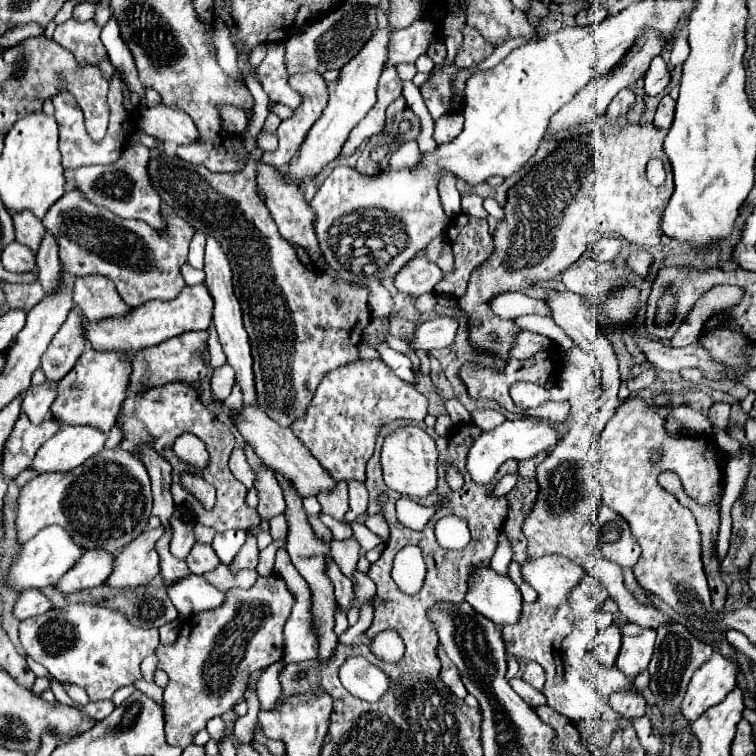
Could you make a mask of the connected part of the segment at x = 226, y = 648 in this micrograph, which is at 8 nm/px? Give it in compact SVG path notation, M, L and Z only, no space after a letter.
M271 573L259 577L247 591L237 587L229 589L225 601L217 609L207 609L183 621L173 645L157 647L157 667L169 675L169 685L163 693L165 739L169 745L191 745L193 735L205 729L211 717L223 715L235 707L253 671L281 661L285 653L283 625L291 607L293 593L289 593L285 581L277 573Z

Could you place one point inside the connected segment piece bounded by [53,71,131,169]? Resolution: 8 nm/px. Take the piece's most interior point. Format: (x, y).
(78, 149)

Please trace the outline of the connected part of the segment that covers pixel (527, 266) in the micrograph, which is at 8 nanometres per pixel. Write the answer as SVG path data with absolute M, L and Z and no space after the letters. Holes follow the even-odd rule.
M627 123L615 131L603 133L587 133L577 135L567 141L561 141L559 147L549 153L543 161L531 167L527 175L517 181L507 191L507 203L503 207L505 219L497 225L493 233L495 249L489 259L479 265L469 279L467 295L459 299L459 309L463 309L471 323L471 341L485 347L485 341L493 347L487 351L495 351L495 355L507 359L509 349L519 333L519 327L511 319L501 319L489 309L489 299L503 293L503 291L521 291L537 281L553 279L557 273L569 269L583 253L585 245L599 233L611 233L635 243L643 249L651 249L659 245L661 239L661 217L669 197L673 195L673 173L669 159L663 153L663 139L665 129L657 129L653 123ZM651 159L665 161L667 169L667 183L663 187L653 187L645 177L645 165Z

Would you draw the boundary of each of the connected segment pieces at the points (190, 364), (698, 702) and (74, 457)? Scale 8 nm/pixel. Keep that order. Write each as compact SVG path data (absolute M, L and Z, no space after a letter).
M189 331L189 333L183 333L181 337L173 337L169 341L163 341L161 345L131 353L129 361L131 361L133 371L129 377L129 389L139 393L139 391L159 387L159 385L165 385L171 381L179 381L179 383L199 381L207 373L207 367L201 359L205 341L207 341L207 331Z
M715 651L711 659L693 675L681 703L681 715L685 721L693 723L709 707L723 701L733 687L737 687L737 665Z
M63 427L39 447L31 469L37 473L71 471L105 447L105 433L95 427Z

